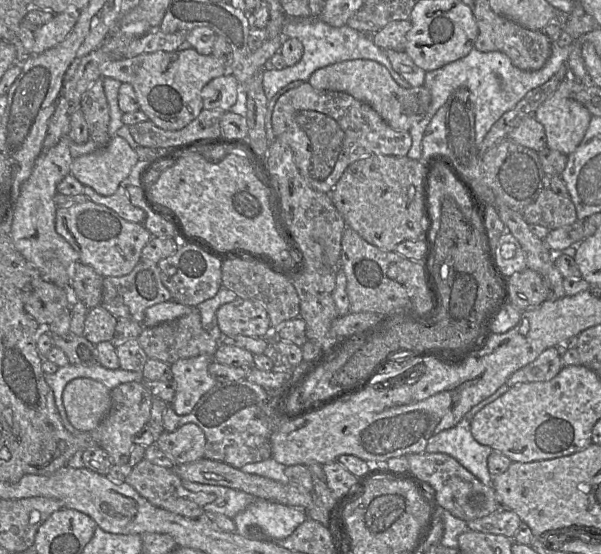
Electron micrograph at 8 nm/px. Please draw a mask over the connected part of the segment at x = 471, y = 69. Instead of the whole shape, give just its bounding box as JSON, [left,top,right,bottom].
[407,41,571,160]

